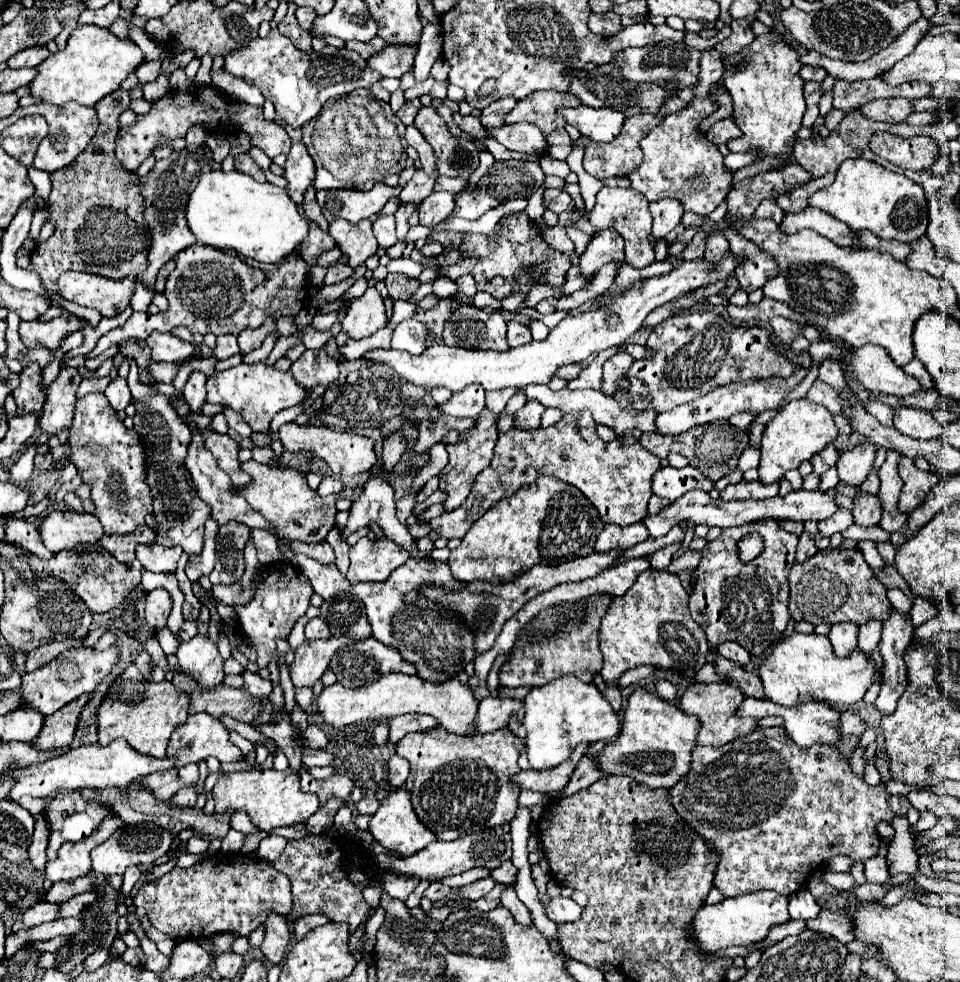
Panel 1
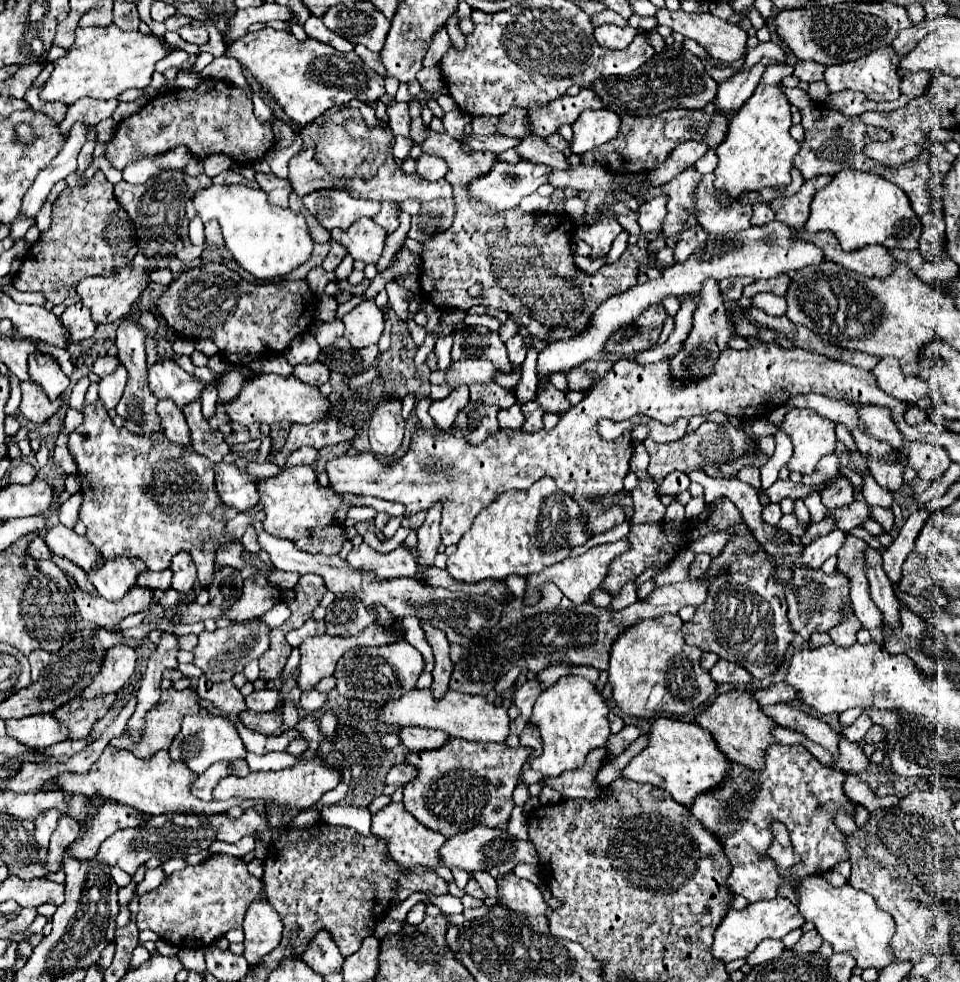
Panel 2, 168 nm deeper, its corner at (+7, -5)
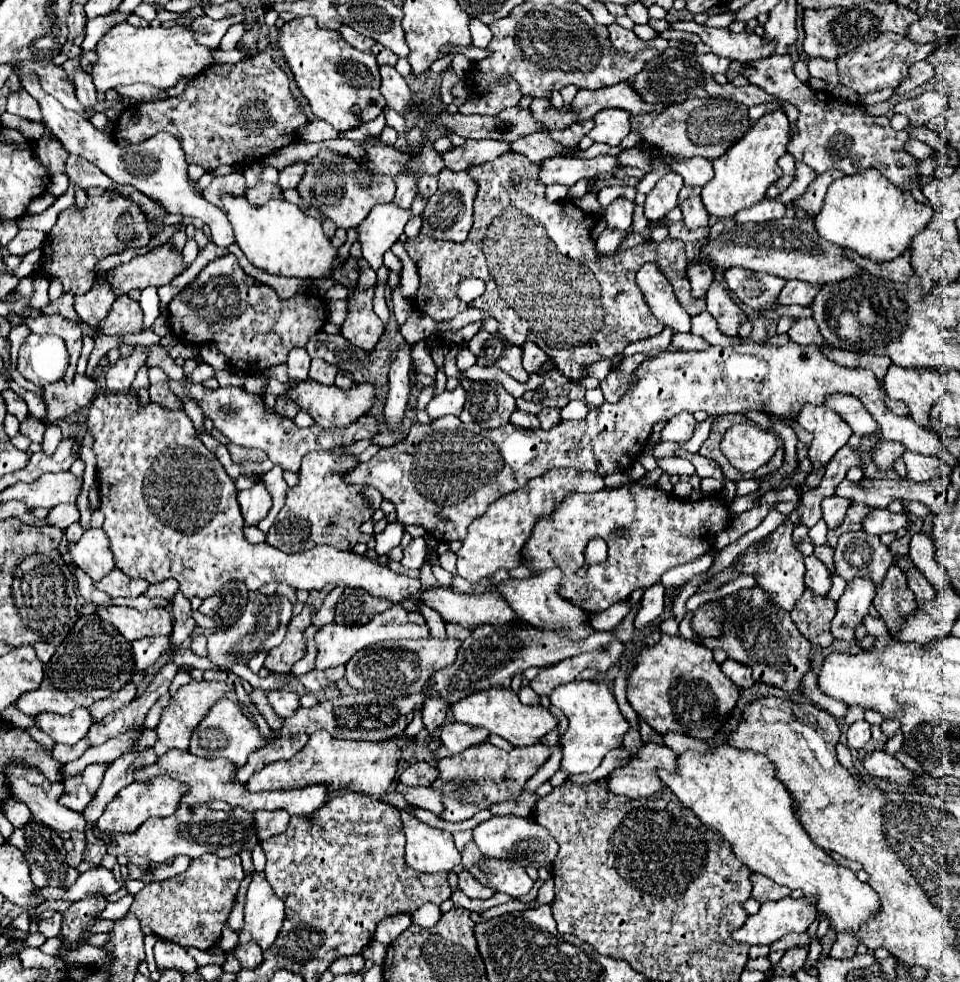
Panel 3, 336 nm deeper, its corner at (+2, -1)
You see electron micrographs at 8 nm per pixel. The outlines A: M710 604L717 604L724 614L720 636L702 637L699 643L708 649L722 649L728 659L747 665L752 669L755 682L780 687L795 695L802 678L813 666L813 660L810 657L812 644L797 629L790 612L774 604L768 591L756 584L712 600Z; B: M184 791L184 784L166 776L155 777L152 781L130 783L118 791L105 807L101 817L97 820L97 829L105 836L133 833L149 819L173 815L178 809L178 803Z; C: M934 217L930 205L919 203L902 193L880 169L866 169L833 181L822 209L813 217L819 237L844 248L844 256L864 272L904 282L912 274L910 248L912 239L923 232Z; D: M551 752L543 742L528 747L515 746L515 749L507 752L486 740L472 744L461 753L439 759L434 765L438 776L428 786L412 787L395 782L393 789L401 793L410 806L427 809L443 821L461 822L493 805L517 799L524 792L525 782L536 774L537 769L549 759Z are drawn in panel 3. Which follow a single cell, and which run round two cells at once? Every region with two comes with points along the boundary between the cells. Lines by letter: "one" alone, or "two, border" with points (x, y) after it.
A: one
B: one
C: two, border (844, 248), (850, 248), (856, 254), (876, 261), (890, 260), (903, 250), (909, 250)
D: two, border (427, 786), (431, 786), (439, 792), (442, 806), (439, 816)

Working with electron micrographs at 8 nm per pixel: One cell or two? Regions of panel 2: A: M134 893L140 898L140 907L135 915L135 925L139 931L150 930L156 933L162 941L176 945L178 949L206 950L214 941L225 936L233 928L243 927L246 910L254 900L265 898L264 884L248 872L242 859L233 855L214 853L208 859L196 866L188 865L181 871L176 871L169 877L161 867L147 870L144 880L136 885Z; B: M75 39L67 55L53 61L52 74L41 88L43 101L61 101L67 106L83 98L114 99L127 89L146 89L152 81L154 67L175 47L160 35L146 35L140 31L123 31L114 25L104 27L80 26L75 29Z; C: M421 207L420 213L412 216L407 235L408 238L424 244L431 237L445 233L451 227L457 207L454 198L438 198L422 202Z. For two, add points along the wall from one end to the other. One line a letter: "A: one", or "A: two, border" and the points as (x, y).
A: two, border (165, 877), (157, 886), (147, 889), (140, 897)
B: one
C: one

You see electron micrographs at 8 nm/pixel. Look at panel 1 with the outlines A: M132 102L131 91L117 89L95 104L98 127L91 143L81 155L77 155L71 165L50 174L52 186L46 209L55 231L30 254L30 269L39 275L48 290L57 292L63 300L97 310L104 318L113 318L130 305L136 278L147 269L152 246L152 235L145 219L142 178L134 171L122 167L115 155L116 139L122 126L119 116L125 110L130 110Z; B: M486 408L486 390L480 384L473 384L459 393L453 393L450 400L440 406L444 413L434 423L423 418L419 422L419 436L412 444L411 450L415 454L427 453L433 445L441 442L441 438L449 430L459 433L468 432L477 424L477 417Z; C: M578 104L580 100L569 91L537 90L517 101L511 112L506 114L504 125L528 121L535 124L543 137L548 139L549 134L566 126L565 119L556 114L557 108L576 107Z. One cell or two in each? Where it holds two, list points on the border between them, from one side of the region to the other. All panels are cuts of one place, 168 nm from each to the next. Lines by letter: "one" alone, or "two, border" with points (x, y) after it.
A: two, border (135, 279), (131, 275), (112, 279), (69, 269), (58, 276), (57, 291)
B: two, border (444, 415), (449, 414), (458, 418), (476, 417)
C: one

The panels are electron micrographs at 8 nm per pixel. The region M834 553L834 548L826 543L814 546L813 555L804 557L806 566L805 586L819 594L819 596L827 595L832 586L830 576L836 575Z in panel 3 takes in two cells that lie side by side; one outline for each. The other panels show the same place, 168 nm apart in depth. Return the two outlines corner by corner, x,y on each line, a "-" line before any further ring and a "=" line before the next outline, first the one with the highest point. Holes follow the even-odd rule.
828,543
823,545
814,546
814,555
815,557
819,557
825,565
827,565
827,569
829,569
829,575
836,575
835,573
835,559
833,559
833,555
835,550
=
814,554
810,557
804,557
804,563
806,566
804,576
806,588
813,590
819,596
827,595
832,586
827,565
819,557
815,557

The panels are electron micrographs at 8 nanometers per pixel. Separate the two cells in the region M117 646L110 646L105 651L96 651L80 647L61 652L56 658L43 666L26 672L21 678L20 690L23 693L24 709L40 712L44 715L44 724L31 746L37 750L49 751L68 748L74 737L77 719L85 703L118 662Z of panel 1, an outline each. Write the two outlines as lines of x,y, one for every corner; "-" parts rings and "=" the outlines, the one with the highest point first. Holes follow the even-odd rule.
110,646
105,651
96,651
88,647
80,647
72,650
66,650
61,652
56,658
43,664
43,666
26,672
21,678
20,690
23,693
23,707
24,709
33,710
34,712
40,712
40,714
46,717
47,715
53,714
53,712
64,708
68,702
79,698
84,694
90,694
94,692
95,687
99,685
109,674
118,662
118,648
117,646
=
84,694
68,702
64,708
44,717
43,727
30,745
42,751
62,750
62,748
70,747
77,727
79,713
89,699
90,694

